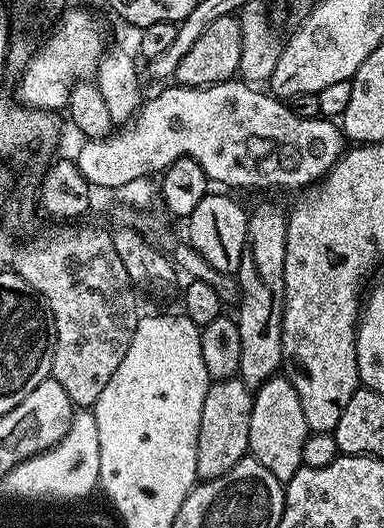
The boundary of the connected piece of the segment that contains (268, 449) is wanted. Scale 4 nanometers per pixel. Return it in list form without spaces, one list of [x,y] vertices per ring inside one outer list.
[[[275,374],[254,392],[252,418],[248,422],[249,455],[258,460],[268,474],[285,482],[292,478],[292,474],[296,474],[296,470],[304,467],[304,442],[309,435],[311,431],[304,418],[304,406],[300,406],[300,394],[296,394],[289,378]]]

